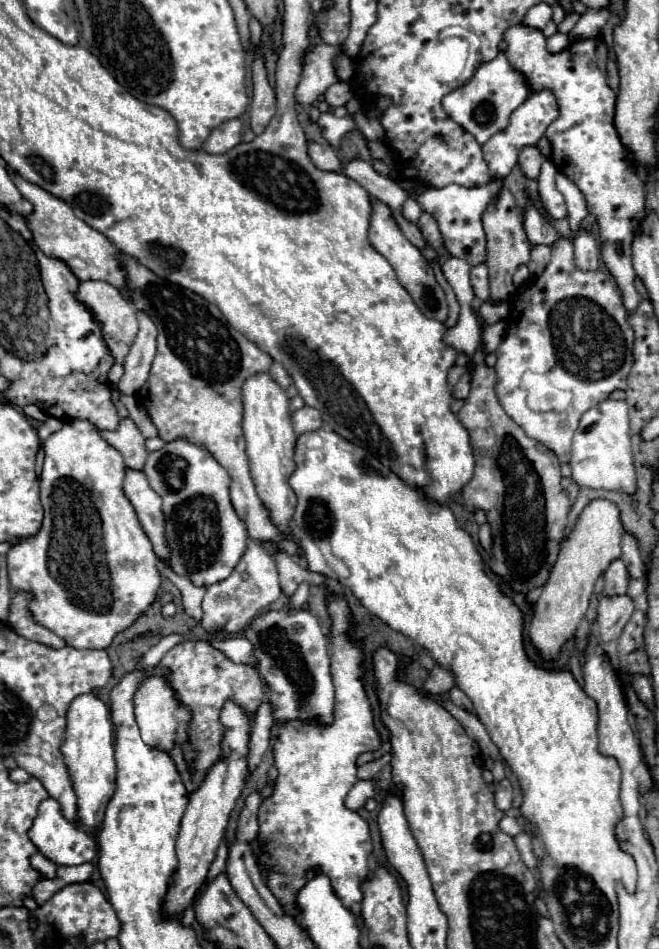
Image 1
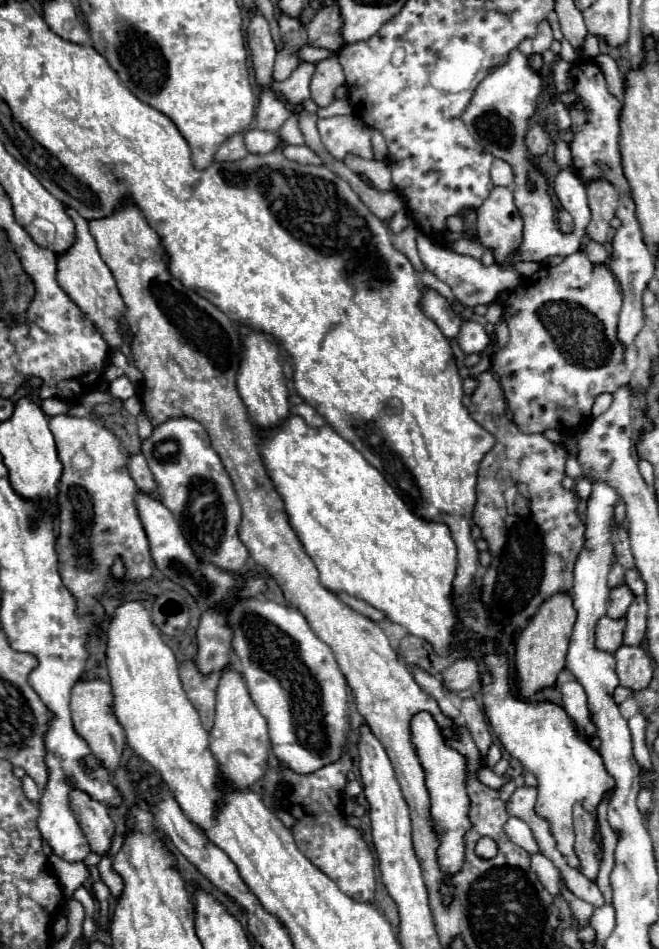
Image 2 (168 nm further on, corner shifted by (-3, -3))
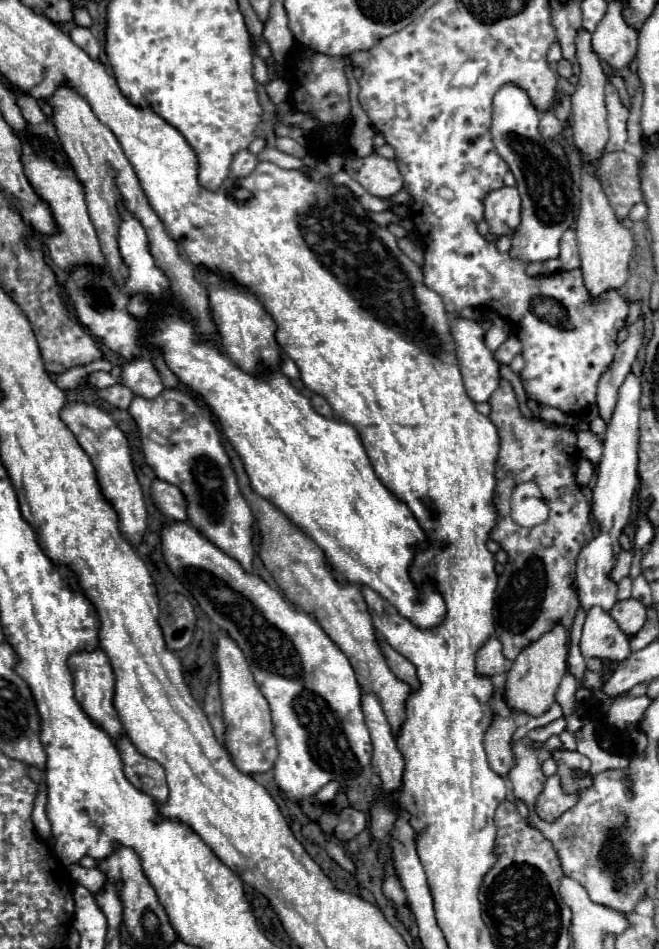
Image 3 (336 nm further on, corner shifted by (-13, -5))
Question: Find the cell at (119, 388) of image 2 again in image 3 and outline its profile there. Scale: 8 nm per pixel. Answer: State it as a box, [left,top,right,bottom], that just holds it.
[98,383,134,409]

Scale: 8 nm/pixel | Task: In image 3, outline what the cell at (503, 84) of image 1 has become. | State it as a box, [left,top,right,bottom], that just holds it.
[490,83,574,263]

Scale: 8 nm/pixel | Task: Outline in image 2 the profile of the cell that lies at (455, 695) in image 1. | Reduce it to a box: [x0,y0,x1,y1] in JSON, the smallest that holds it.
[460,699,492,757]

